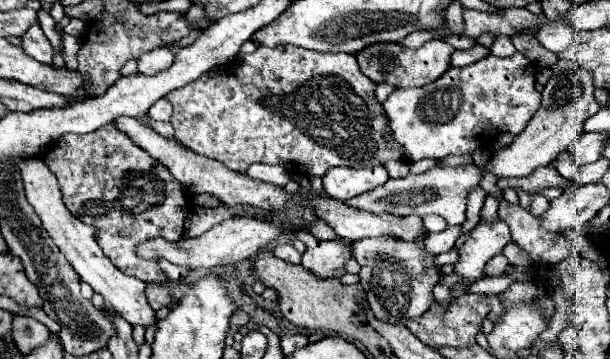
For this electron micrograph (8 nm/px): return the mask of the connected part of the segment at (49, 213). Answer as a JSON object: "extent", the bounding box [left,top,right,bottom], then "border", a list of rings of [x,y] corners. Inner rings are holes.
{"extent":[21,158,157,326],"border":[[[33,158],[33,160],[25,160],[21,164],[21,176],[23,176],[23,184],[25,184],[25,192],[27,192],[27,200],[29,204],[35,208],[37,216],[41,218],[45,230],[49,232],[49,236],[53,238],[53,242],[57,244],[57,248],[65,254],[65,258],[69,260],[69,264],[75,268],[75,272],[81,276],[81,280],[85,280],[95,292],[99,292],[105,298],[105,306],[113,308],[121,318],[125,318],[131,326],[153,326],[157,322],[155,318],[155,310],[147,304],[145,298],[145,282],[137,280],[133,276],[123,274],[101,250],[101,246],[95,240],[97,230],[89,228],[87,224],[83,224],[81,220],[77,220],[63,204],[61,200],[61,190],[57,186],[55,176],[49,172],[49,168],[43,164],[41,158]]]}

